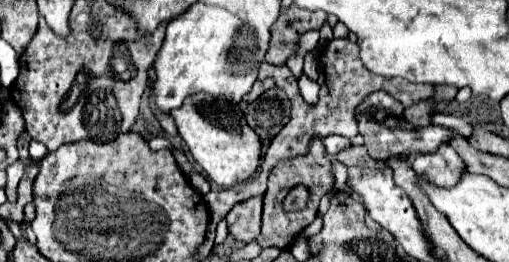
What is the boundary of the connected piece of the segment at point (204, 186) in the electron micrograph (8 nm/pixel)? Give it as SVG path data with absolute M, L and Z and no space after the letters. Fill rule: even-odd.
M193 170L193 172L189 174L189 182L197 188L197 192L201 192L201 194L207 194L207 192L209 192L209 182L207 182L197 170Z

